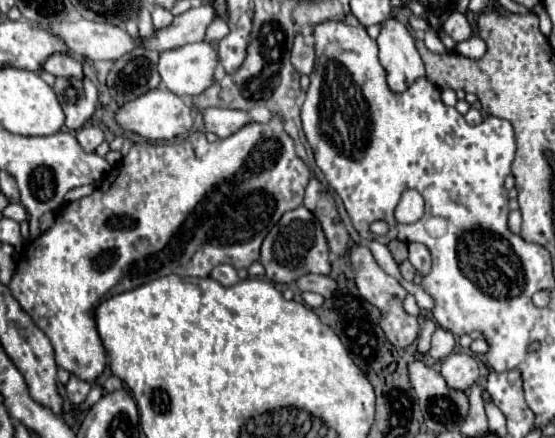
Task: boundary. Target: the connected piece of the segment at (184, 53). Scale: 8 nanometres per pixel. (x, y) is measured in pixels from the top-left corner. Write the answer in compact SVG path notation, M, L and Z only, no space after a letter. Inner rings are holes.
M195 42L159 58L161 82L177 96L197 96L213 84L217 50L209 42Z

